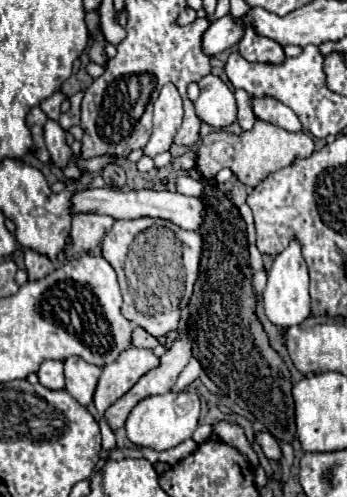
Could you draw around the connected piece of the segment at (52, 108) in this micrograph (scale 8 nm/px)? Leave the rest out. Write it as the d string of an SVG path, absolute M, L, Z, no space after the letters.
M57 91L52 94L50 98L46 98L40 104L40 107L42 110L44 110L48 118L52 118L52 120L58 121L61 115L60 106L62 104L62 100L65 99L67 99L67 97L61 91Z

